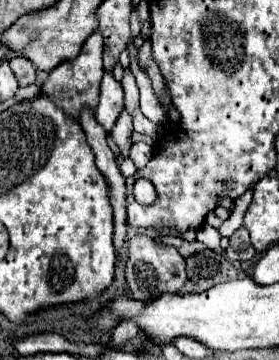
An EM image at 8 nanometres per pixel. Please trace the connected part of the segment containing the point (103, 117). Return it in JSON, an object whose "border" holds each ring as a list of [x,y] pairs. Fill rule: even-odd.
{"border":[[[105,73],[101,81],[101,99],[95,109],[95,117],[103,125],[107,133],[111,133],[111,125],[117,121],[123,111],[123,87],[115,81],[113,73]]]}

